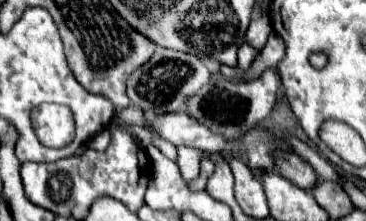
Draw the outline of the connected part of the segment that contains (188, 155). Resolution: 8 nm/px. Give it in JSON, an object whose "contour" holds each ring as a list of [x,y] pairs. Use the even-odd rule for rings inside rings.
{"contour":[[[184,146],[178,148],[178,166],[184,180],[192,180],[192,170],[198,170],[202,156],[204,152],[198,152],[194,148],[184,148]]]}

